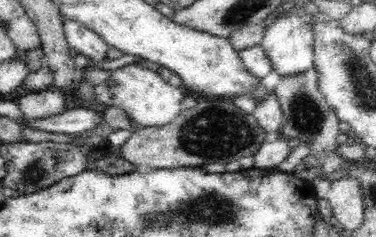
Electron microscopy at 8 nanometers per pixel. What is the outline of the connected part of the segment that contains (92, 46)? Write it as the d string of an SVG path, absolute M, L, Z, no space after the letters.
M67 19L63 22L63 29L68 47L79 53L79 60L92 64L107 59L110 47L97 32Z

